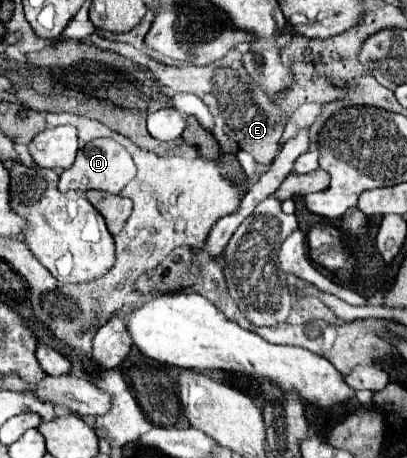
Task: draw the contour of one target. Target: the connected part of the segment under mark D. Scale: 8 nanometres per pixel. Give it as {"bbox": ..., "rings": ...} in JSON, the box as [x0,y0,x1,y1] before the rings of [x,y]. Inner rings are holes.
{"bbox":[59,138,137,194],"rings":[[[97,138],[97,140],[83,144],[77,152],[75,164],[61,172],[59,190],[61,192],[67,192],[67,190],[79,190],[79,192],[103,190],[109,194],[119,194],[127,186],[127,182],[131,182],[135,178],[135,174],[137,174],[135,162],[133,162],[131,154],[121,144],[117,144],[111,138]]]}

